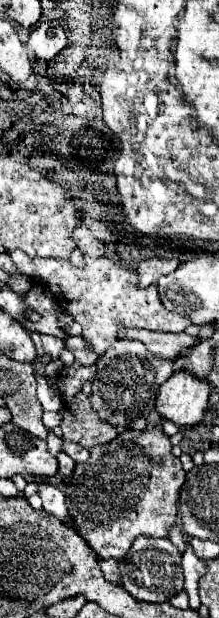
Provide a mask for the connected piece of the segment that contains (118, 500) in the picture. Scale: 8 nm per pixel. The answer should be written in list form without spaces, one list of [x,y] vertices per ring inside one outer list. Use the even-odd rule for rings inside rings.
[[[149,423],[145,431],[123,431],[111,443],[99,445],[91,449],[91,457],[87,463],[77,465],[71,481],[65,487],[67,507],[73,515],[73,527],[77,533],[89,543],[101,559],[123,559],[129,551],[131,543],[139,535],[149,537],[167,537],[167,531],[177,521],[177,497],[179,489],[185,481],[185,471],[181,469],[181,461],[171,455],[169,435],[163,431],[161,423]]]

